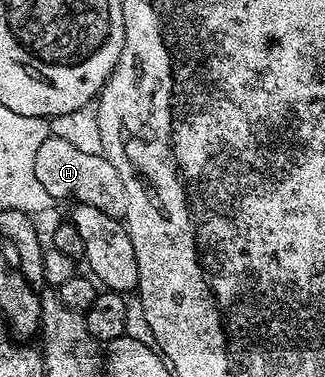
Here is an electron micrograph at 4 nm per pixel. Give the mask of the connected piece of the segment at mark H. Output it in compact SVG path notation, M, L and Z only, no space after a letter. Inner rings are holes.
M51 136L44 141L42 148L38 148L38 156L34 156L34 176L38 176L42 188L50 192L53 200L60 198L73 198L73 203L82 205L93 205L101 212L108 213L116 219L123 219L128 205L126 204L126 188L122 188L122 179L118 177L118 171L114 169L114 164L103 154L91 154L90 152L81 152L74 148L74 144L66 144L66 140L53 138Z

